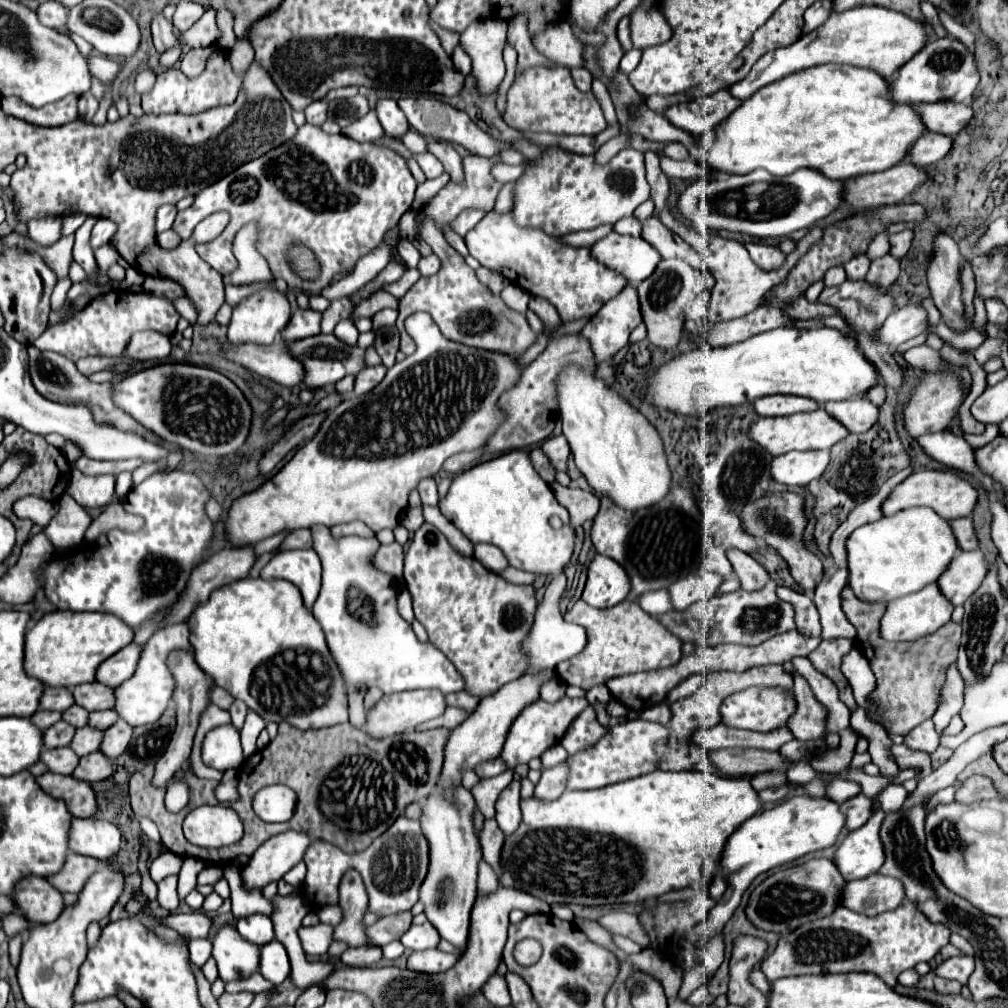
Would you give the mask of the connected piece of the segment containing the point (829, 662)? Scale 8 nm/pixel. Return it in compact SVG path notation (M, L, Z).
M839 638L839 640L823 640L811 654L809 654L809 660L813 662L813 666L829 676L837 688L839 688L839 696L841 700L849 706L849 710L855 710L855 700L851 696L851 686L847 682L847 678L841 674L839 666L841 666L841 658L853 648L853 640L845 640L845 638Z

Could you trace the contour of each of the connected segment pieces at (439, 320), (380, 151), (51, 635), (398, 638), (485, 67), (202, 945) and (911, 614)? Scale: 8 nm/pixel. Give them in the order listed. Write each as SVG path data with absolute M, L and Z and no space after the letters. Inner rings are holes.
M425 222L421 228L421 238L431 246L433 254L439 256L441 260L441 270L435 276L429 278L419 278L417 284L399 300L399 318L397 318L397 328L401 332L401 352L403 354L413 354L413 338L407 336L405 332L405 318L415 314L415 312L427 312L439 326L441 334L453 342L471 346L471 348L481 348L487 352L501 352L511 358L521 356L535 340L537 334L531 330L525 314L515 312L505 306L501 296L495 296L487 286L483 286L475 272L465 264L465 260L447 244L443 232L435 228L433 222ZM475 314L491 314L491 316L475 316Z
M303 124L291 140L273 148L273 152L267 152L265 156L259 156L257 160L243 164L241 168L237 168L237 172L231 172L221 182L215 182L215 184L203 188L197 194L197 200L187 210L177 214L177 218L173 222L173 230L181 238L189 238L193 228L197 226L197 222L207 218L209 214L221 212L221 210L229 212L231 220L229 220L227 228L223 230L223 234L207 244L197 246L199 256L205 262L209 262L209 266L215 268L219 274L227 276L237 270L237 258L231 254L231 242L233 242L235 232L249 220L257 220L261 224L257 248L269 262L273 276L287 280L289 286L299 288L299 290L307 292L309 296L315 296L315 294L319 294L321 288L329 286L333 274L337 274L341 270L351 270L361 256L369 254L375 246L379 246L383 234L389 228L393 228L399 222L399 218L409 210L413 196L415 196L415 188L417 188L417 180L409 172L405 158L399 156L395 150L391 150L387 146L375 146L371 142L361 144L343 134L331 136L331 134L325 134L321 128ZM243 176L245 176L245 180L249 180L247 184L251 184L251 178L255 180L253 186L257 184L255 186L257 192L253 198L251 198L251 188L249 188L249 192L245 194L245 200L243 200ZM293 246L307 246L315 254L315 258L319 262L317 278L303 280L301 276L297 276L297 272L293 270L291 258L289 258L289 250Z
M51 612L25 634L25 672L41 678L45 686L73 688L95 680L97 668L109 656L133 642L135 630L113 614L99 612Z
M317 524L317 526L313 526L313 528L311 528L311 532L313 532L313 550L315 550L315 552L317 552L317 554L319 554L319 558L321 558L321 562L323 562L323 584L321 584L321 592L319 592L319 598L317 598L317 600L315 600L315 604L313 604L313 616L315 616L315 620L317 620L317 622L319 622L319 624L321 624L321 628L323 628L323 634L325 634L325 640L327 640L327 648L329 648L329 652L331 652L331 656L333 656L333 662L335 662L335 664L337 664L337 668L339 668L339 672L341 672L341 676L343 676L343 680L345 680L345 684L347 684L347 686L355 686L355 684L363 684L363 686L367 686L367 688L379 688L379 690L381 690L381 692L383 692L383 694L393 694L393 692L399 692L399 690L415 690L415 688L439 688L439 690L441 690L441 692L445 692L445 694L451 694L451 692L461 692L461 690L465 690L465 680L463 680L463 676L461 676L461 674L459 674L459 672L457 672L457 670L455 670L455 666L453 666L453 664L451 664L451 662L449 662L449 660L447 660L447 658L445 658L445 654L441 654L441 652L439 652L439 650L437 650L437 648L435 648L435 646L433 646L433 644L429 644L429 642L427 642L427 644L421 644L421 642L419 642L419 640L417 640L417 638L415 638L415 632L413 632L413 630L411 630L411 626L409 626L409 624L407 624L407 622L405 622L405 620L403 620L403 618L401 618L401 616L399 616L399 612L397 612L397 600L395 600L395 580L393 580L393 578L391 578L391 576L387 576L387 574L381 574L381 572L377 572L377 570L375 570L375 568L371 568L371 566L369 566L369 564L367 564L367 560L365 560L365 556L361 556L361 552L375 552L375 550L377 550L377 548L379 548L379 540L377 540L377 538L359 538L359 536L347 536L347 538L345 538L345 536L343 536L343 538L333 538L333 534L331 534L331 530L329 530L329 528L327 528L327 526L319 526L319 524ZM351 598L353 598L353 600L355 600L355 614L353 614L353 612L351 612L351 608L349 608L349 606L351 606L351 602L353 602L353 600L351 600Z
M485 18L485 20L475 20L469 24L469 28L461 34L461 44L473 58L473 76L477 80L477 86L481 94L491 94L503 80L505 76L505 64L503 64L503 44L507 40L507 22L497 20L497 18Z
M207 938L189 940L189 952L191 952L191 962L195 966L205 964L211 956L211 940L207 940Z
M935 582L915 594L891 600L885 616L881 618L881 636L885 640L895 640L895 642L915 640L915 638L931 634L937 628L941 628L943 624L947 624L951 620L951 614L953 614L953 604L949 604L949 600L945 600L945 596L941 594L941 590L937 588L937 582Z

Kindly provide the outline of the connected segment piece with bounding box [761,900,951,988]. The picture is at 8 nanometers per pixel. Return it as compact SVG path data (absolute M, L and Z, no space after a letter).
M905 900L897 910L873 918L837 906L831 916L813 920L783 934L775 952L761 962L761 970L771 982L801 974L873 972L893 988L903 970L913 968L917 962L929 962L949 942L949 934L947 926L925 918L911 900Z

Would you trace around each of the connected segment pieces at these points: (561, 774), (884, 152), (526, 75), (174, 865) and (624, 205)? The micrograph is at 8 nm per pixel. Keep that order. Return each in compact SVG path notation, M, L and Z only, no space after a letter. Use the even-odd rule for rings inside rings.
M563 762L551 770L541 772L541 780L535 786L535 798L545 802L557 800L565 792L565 784L567 784L567 764Z
M821 64L821 68L809 68L805 72L795 72L793 76L787 76L785 80L777 80L761 90L755 92L755 96L751 96L749 100L745 100L717 130L717 138L713 142L711 150L705 150L701 144L697 146L697 150L693 152L699 162L707 168L713 168L717 172L727 172L727 174L749 174L757 168L767 170L773 176L787 176L799 168L817 168L821 170L827 178L833 180L849 180L853 176L859 174L873 174L873 172L881 172L887 168L897 166L899 162L905 160L905 152L909 152L909 144L913 144L913 140L919 140L925 134L925 124L921 124L921 116L917 116L917 108L911 104L893 104L893 100L889 100L889 80L877 76L877 72L873 72L871 68L849 68L849 64Z
M527 68L511 84L509 102L505 104L501 118L519 132L597 136L607 128L599 100L583 100L583 92L575 88L569 68Z
M161 852L149 866L149 874L155 882L161 882L163 878L171 876L171 874L179 874L183 866L183 858L173 854L173 852Z
M549 148L535 166L527 168L515 186L513 216L519 226L537 224L551 236L565 236L577 230L591 230L599 224L614 225L649 198L643 152L623 148L609 164L597 166L593 156L571 154L563 148ZM533 190L537 190L533 198Z

